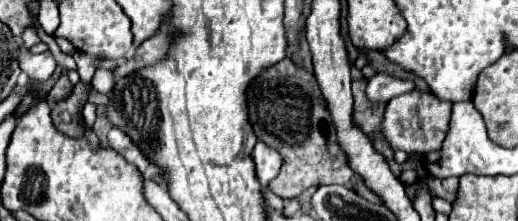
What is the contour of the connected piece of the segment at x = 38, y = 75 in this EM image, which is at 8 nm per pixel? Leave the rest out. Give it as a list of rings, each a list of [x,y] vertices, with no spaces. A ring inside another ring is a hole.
[[[21,46],[19,66],[31,78],[31,82],[41,84],[41,82],[45,82],[45,80],[51,78],[57,62],[55,62],[55,58],[53,58],[53,54],[49,50],[43,52],[43,54],[29,54],[27,48]]]

